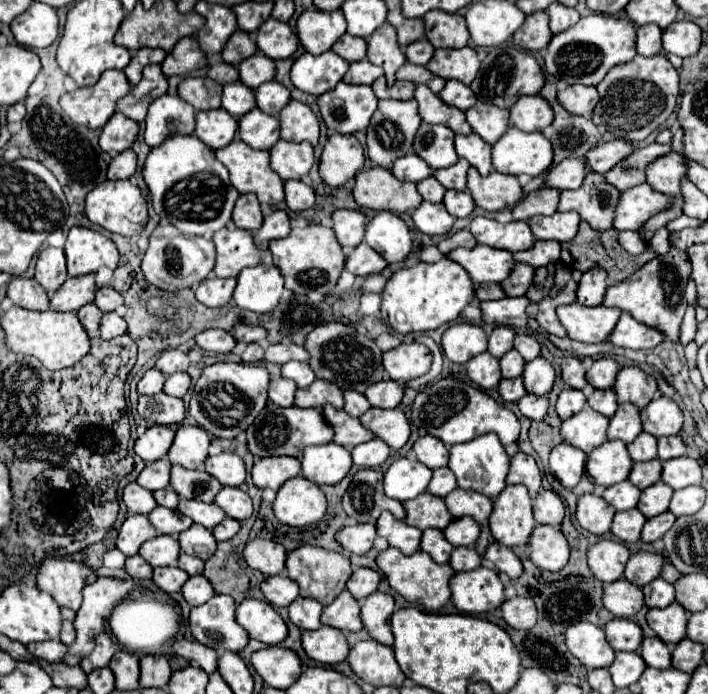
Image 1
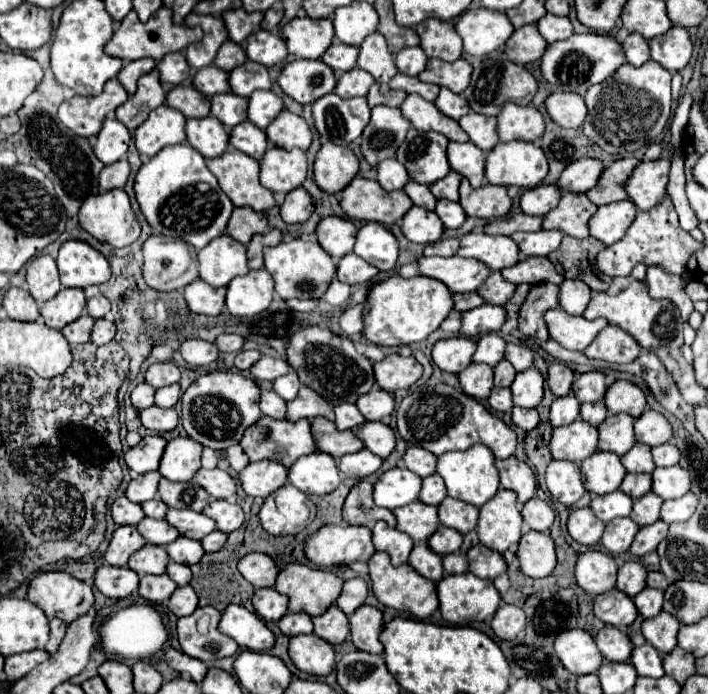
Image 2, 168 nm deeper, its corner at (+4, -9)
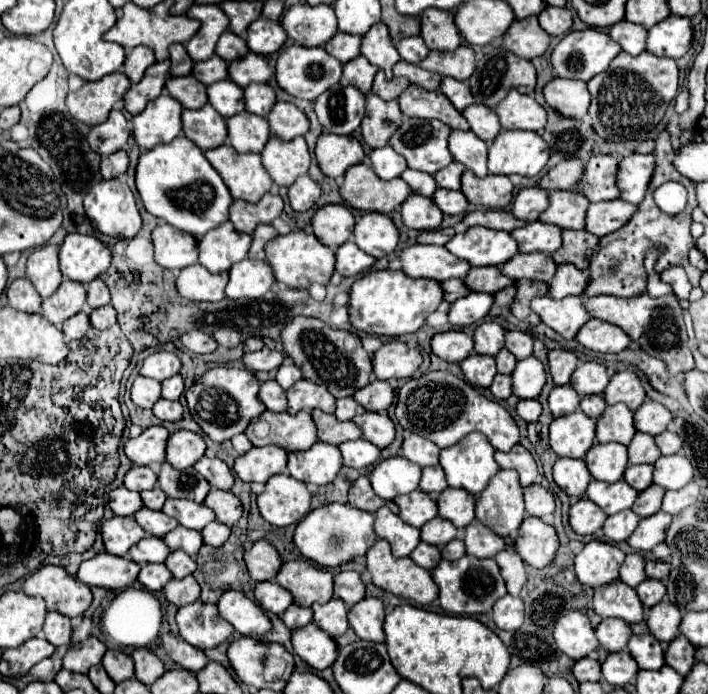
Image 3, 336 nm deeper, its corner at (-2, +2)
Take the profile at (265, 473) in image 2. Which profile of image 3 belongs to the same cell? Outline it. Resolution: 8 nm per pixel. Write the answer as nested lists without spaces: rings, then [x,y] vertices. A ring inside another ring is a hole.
[[[278,446],[252,448],[234,460],[234,472],[244,482],[266,482],[274,474],[286,472],[286,450]]]

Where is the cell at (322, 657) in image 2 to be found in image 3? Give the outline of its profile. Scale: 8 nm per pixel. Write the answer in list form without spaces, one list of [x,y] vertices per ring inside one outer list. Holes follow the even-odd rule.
[[[314,622],[292,630],[292,644],[294,652],[316,670],[324,670],[332,666],[336,660],[336,642],[326,632],[322,632]]]

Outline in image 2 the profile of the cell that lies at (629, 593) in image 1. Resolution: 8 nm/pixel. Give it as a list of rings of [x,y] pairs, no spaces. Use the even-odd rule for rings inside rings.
[[[612,589],[612,591],[596,597],[594,615],[614,627],[628,627],[638,617],[638,611],[636,611],[634,601],[626,593]]]

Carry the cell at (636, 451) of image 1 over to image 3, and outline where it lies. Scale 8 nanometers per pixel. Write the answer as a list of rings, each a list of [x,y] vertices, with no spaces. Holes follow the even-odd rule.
[[[636,432],[632,442],[628,444],[628,460],[630,460],[630,464],[654,464],[660,456],[662,454],[660,454],[658,446],[654,444],[654,438],[646,436],[644,432]]]

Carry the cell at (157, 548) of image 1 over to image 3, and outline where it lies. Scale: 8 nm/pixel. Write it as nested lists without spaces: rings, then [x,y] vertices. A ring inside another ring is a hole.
[[[144,536],[134,548],[130,548],[130,558],[136,564],[148,564],[148,562],[164,562],[166,556],[170,554],[168,546],[164,544],[162,538],[158,536]]]

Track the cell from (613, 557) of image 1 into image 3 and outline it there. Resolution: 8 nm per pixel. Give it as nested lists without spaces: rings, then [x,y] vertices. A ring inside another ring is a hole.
[[[592,540],[574,560],[574,572],[578,580],[590,588],[604,586],[618,578],[618,568],[622,566],[624,552],[608,542]]]

